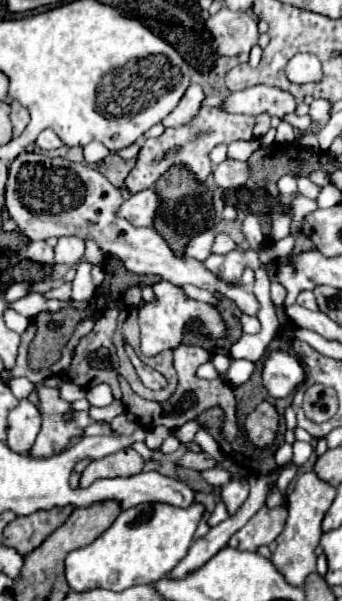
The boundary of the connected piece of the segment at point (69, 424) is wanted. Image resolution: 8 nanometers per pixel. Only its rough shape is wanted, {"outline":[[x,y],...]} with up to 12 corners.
{"outline":[[38,386],[42,428],[30,456],[52,456],[94,420]]}

